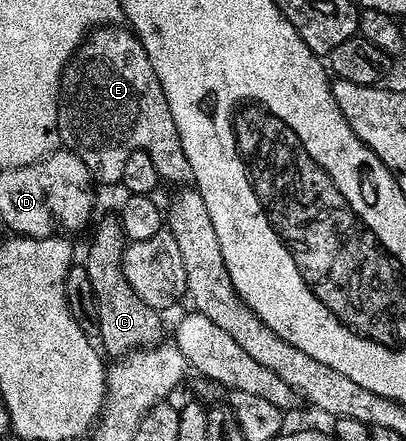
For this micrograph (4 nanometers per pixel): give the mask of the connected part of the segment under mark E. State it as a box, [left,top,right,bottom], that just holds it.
[58,26,191,186]

